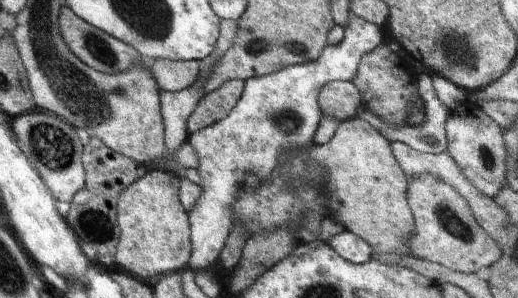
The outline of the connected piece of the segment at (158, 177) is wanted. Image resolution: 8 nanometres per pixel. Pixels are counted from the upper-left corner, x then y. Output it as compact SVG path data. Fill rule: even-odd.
M149 170L148 173L125 189L117 201L116 217L120 230L114 262L135 279L143 281L167 271L184 269L191 256L189 241L189 221L181 201L179 201L179 178L167 170Z

